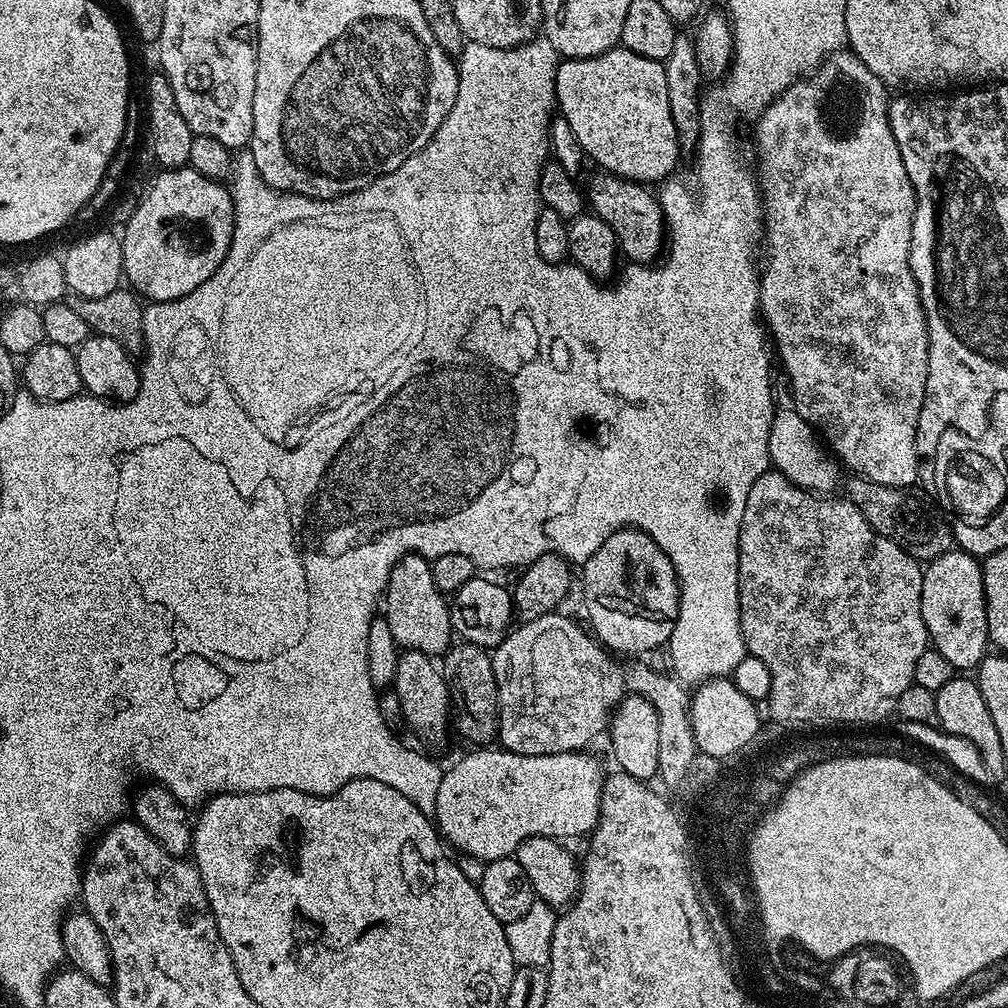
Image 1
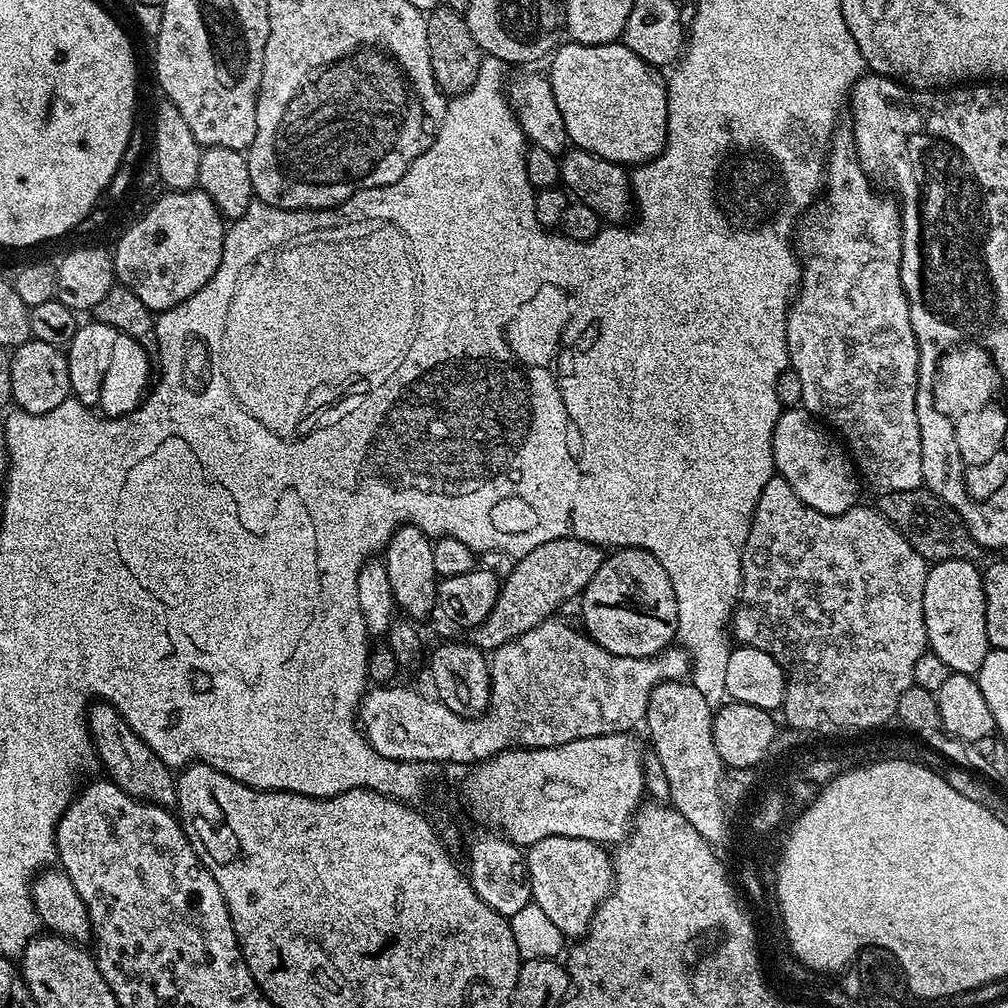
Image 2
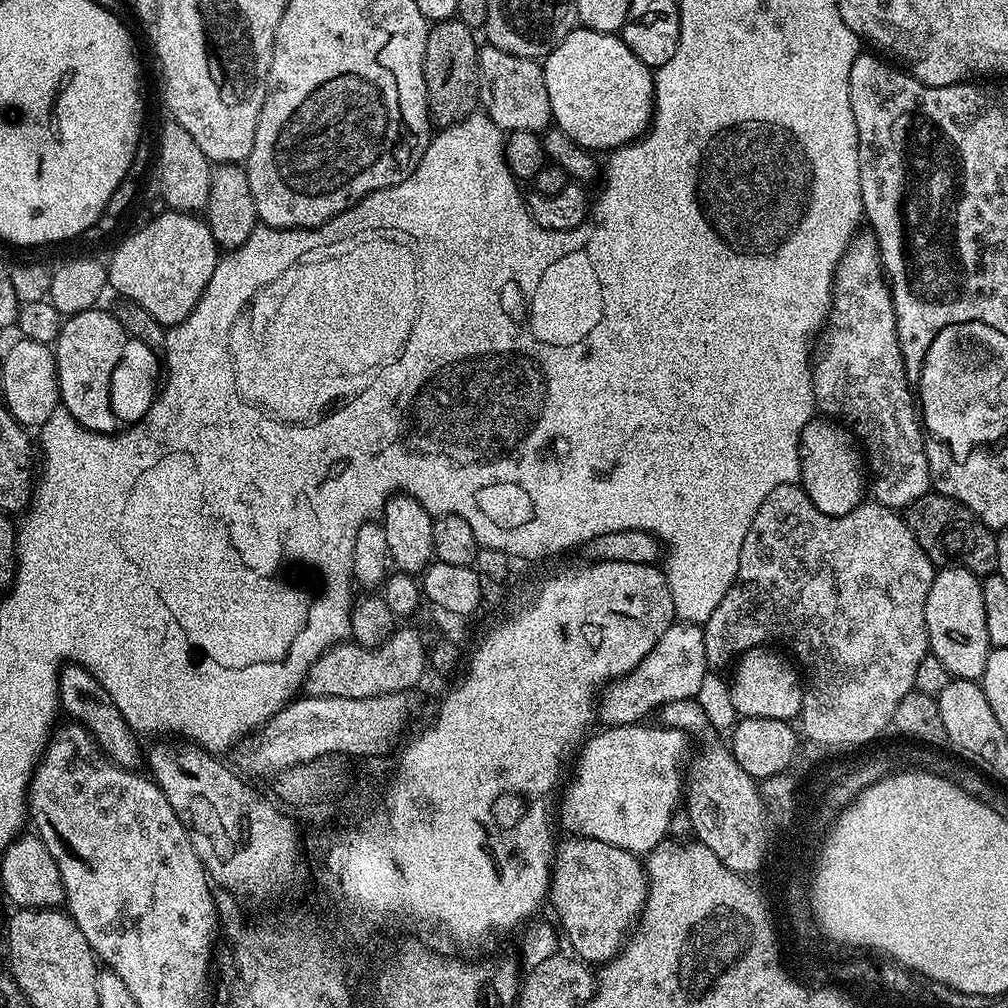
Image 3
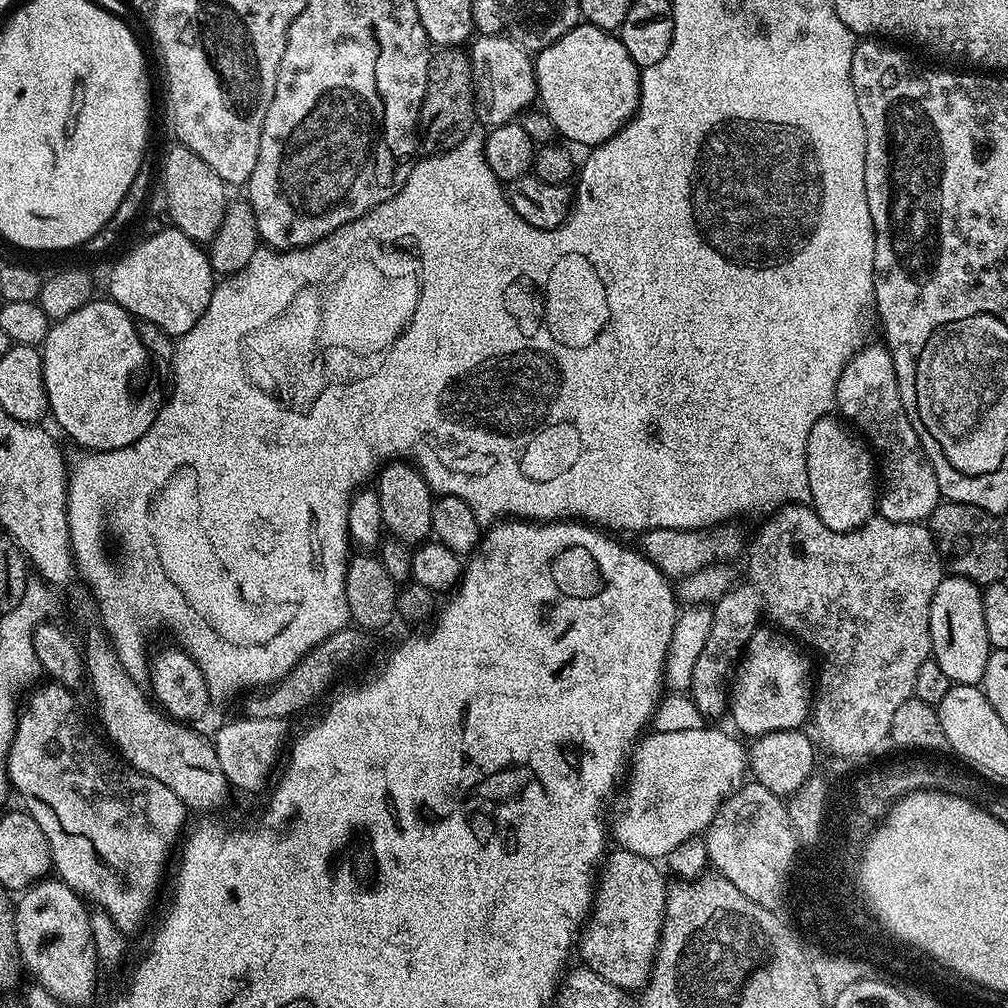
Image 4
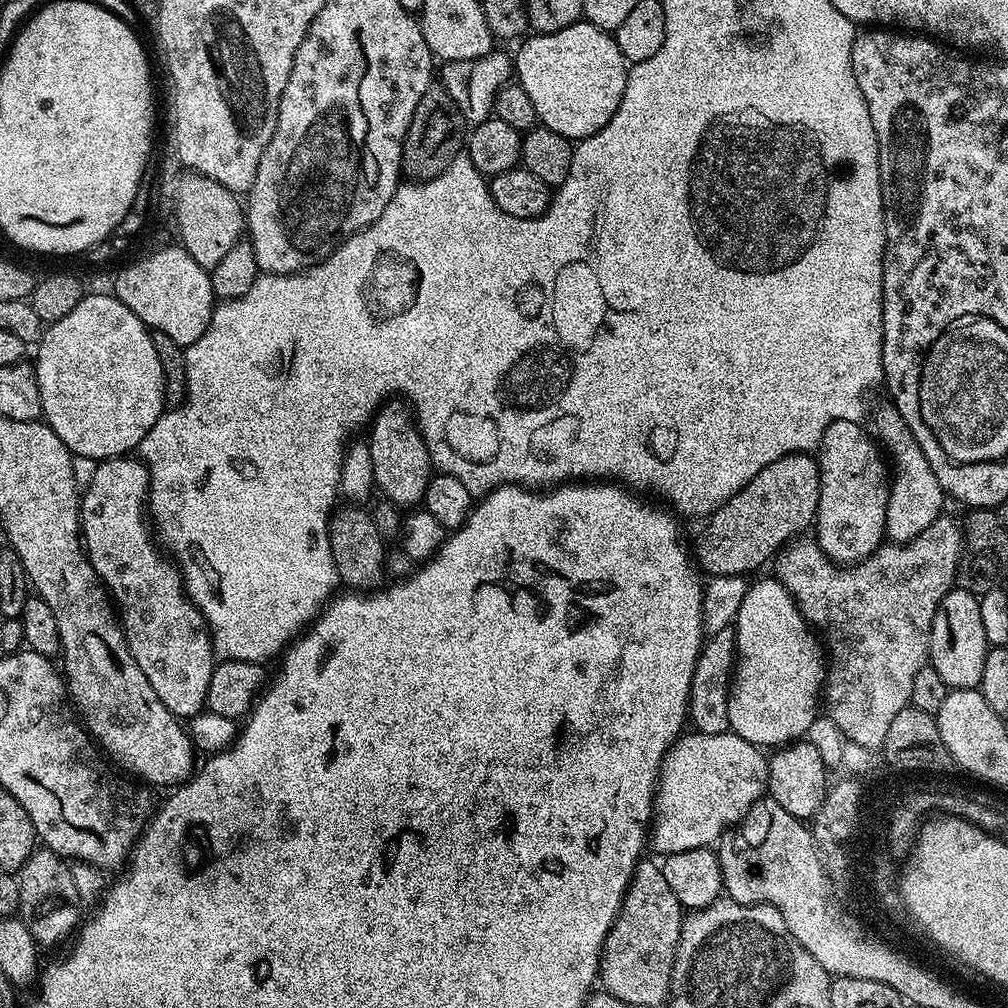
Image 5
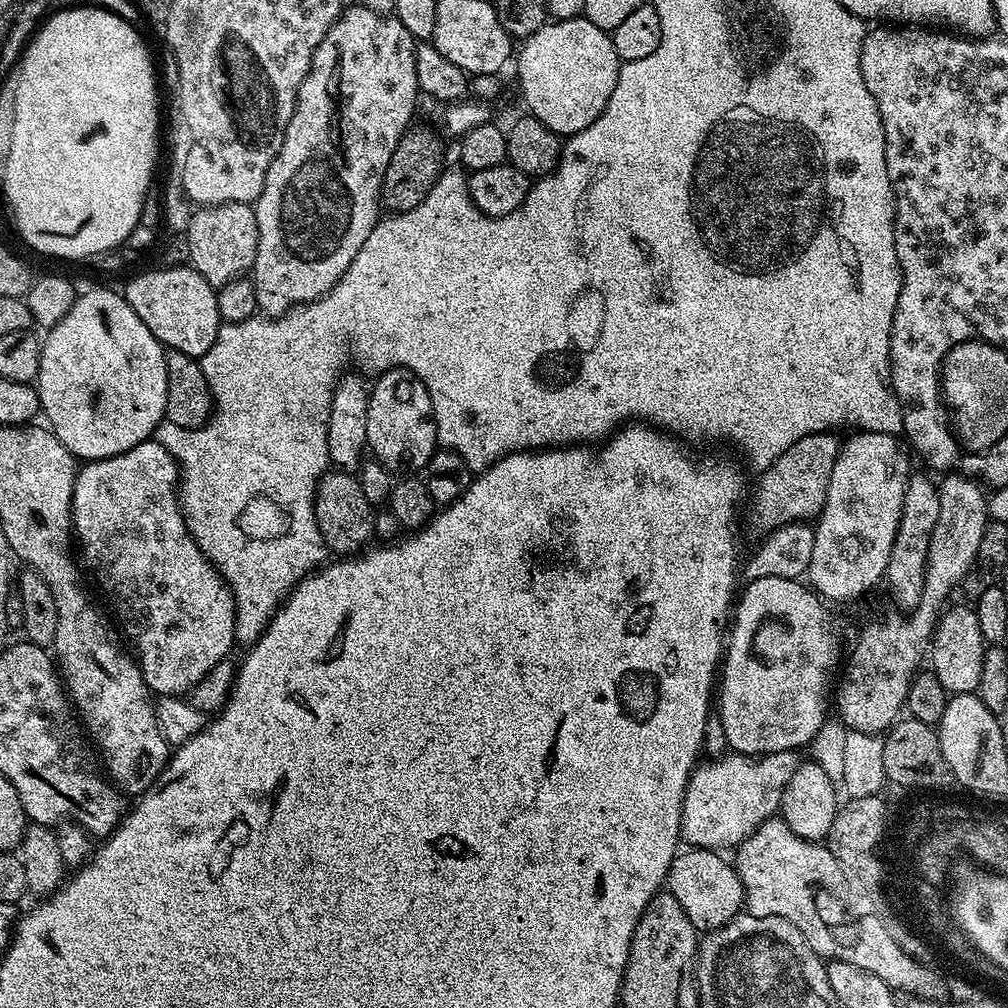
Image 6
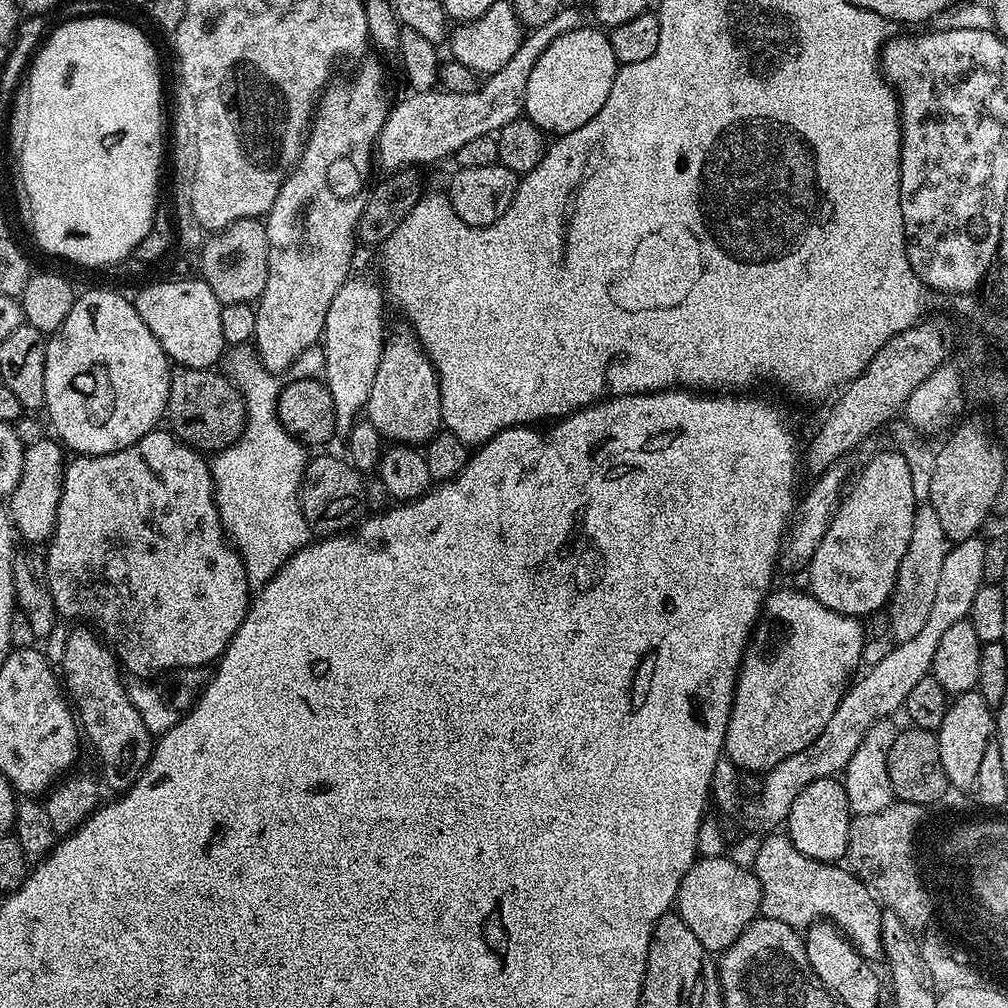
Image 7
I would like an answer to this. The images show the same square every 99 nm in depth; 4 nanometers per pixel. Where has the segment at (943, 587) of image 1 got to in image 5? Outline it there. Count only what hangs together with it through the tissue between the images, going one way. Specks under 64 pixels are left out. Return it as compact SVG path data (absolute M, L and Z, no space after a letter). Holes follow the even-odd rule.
M959 586L953 587L951 592L944 595L934 614L928 647L931 668L938 670L942 682L946 682L949 689L979 688L982 682L982 665L986 662L989 647L986 629L982 627L982 610L978 597Z

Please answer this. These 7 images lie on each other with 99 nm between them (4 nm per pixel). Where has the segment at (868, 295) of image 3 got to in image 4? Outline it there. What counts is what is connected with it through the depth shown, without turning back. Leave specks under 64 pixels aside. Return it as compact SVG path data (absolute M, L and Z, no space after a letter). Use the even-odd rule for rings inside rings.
M865 343L864 347L849 360L848 365L844 367L838 378L835 407L838 412L840 408L841 413L839 412L839 415L859 435L864 437L878 457L878 476L882 481L878 488L879 516L899 524L927 521L937 504L941 503L942 500L938 478L934 474L934 466L918 438L913 417L910 415L909 409L902 406L902 398L898 390L898 378L894 374L894 362L883 343Z

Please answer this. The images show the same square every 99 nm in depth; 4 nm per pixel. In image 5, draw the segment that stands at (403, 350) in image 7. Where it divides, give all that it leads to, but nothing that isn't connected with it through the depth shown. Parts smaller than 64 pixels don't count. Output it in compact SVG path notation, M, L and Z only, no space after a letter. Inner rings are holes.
M404 402L385 403L371 421L371 428L372 433L367 433L366 439L370 458L374 462L374 478L379 495L401 510L419 505L426 494L426 486L433 478L434 469L426 442L414 423L411 407Z

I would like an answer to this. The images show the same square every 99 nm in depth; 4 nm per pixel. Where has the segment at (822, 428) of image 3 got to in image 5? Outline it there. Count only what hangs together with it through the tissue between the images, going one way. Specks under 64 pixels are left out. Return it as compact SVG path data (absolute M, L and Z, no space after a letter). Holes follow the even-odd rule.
M849 420L830 422L818 449L820 493L814 539L823 552L841 566L858 564L873 556L886 540L884 527L890 476L877 441L864 433L864 427L863 423L855 424Z

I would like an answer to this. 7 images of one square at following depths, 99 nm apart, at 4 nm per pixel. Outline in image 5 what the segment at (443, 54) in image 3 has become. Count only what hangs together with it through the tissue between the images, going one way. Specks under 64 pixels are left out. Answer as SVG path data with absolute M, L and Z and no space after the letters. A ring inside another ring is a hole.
M433 86L422 94L422 102L418 102L418 110L414 110L414 118L410 118L410 130L404 139L404 159L402 161L402 172L409 181L423 182L438 178L454 162L456 156L461 155L462 149L466 144L466 122L462 114L454 106L450 94L439 86Z

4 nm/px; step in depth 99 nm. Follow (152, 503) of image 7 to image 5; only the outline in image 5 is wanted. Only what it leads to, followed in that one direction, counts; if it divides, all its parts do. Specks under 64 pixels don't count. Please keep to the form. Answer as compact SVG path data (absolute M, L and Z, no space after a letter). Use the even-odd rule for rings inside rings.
M131 455L101 460L93 468L96 469L93 470L88 485L85 488L83 485L80 497L80 530L88 561L110 593L118 609L118 620L124 629L130 654L134 662L138 662L138 670L146 674L146 682L154 686L154 694L162 698L162 706L166 706L166 710L170 710L170 714L177 718L194 717L206 708L207 690L214 667L212 634L208 631L204 616L184 591L179 567L161 551L154 539L154 532L146 515L148 468L143 460Z

